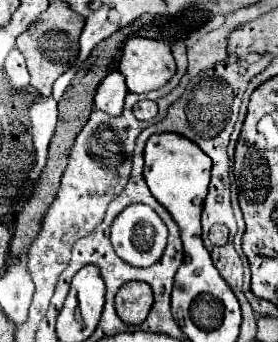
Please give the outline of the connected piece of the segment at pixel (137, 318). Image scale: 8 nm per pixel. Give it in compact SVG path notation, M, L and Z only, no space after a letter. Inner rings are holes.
M141 281L125 283L115 297L117 315L127 325L141 325L147 313L151 311L151 305L153 305L153 291L147 283Z

